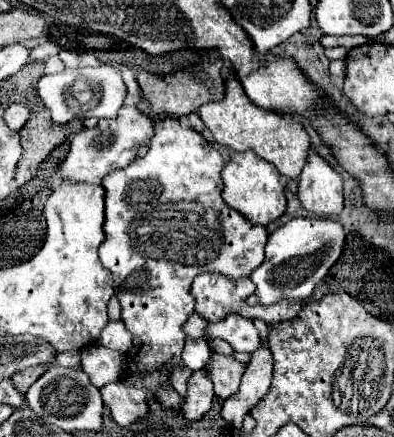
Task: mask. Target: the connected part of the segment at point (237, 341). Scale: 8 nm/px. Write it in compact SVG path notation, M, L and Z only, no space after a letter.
M229 313L219 323L209 325L209 335L215 339L227 341L235 351L249 351L259 347L259 331L253 325L253 319L243 317L239 313Z

